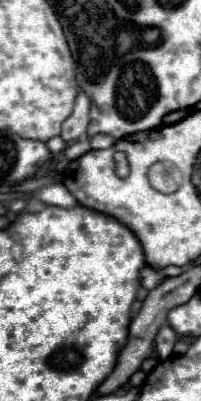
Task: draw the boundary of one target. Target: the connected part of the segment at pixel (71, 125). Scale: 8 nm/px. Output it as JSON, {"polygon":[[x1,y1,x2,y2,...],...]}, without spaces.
{"polygon":[[80,92,76,96,76,106,74,106,74,112,66,118,66,122,62,124,62,134,60,138,64,142,70,142,70,140,78,140,80,136,86,134,86,128,88,128,88,122,90,122,90,102,88,102,88,96,84,92]]}

